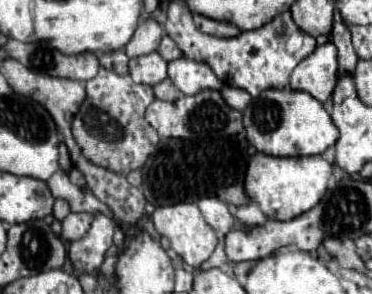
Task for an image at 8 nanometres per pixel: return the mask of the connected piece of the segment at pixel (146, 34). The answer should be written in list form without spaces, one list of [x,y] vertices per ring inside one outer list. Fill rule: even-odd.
[[[147,19],[137,27],[135,35],[126,45],[126,54],[129,58],[149,55],[149,53],[157,51],[161,39],[163,39],[163,27],[157,21]]]

